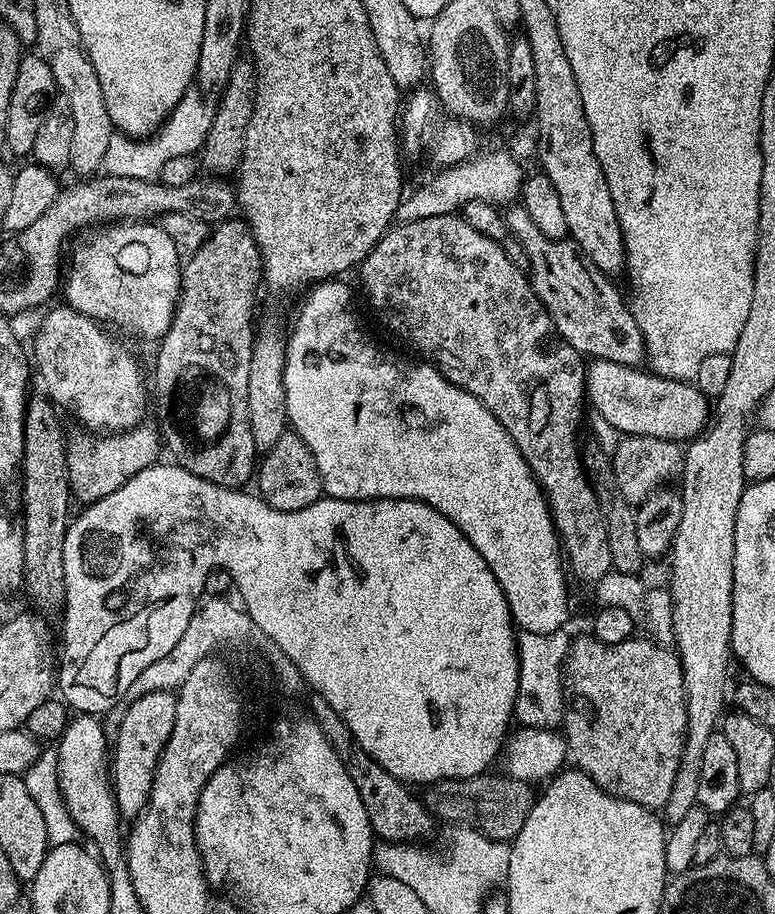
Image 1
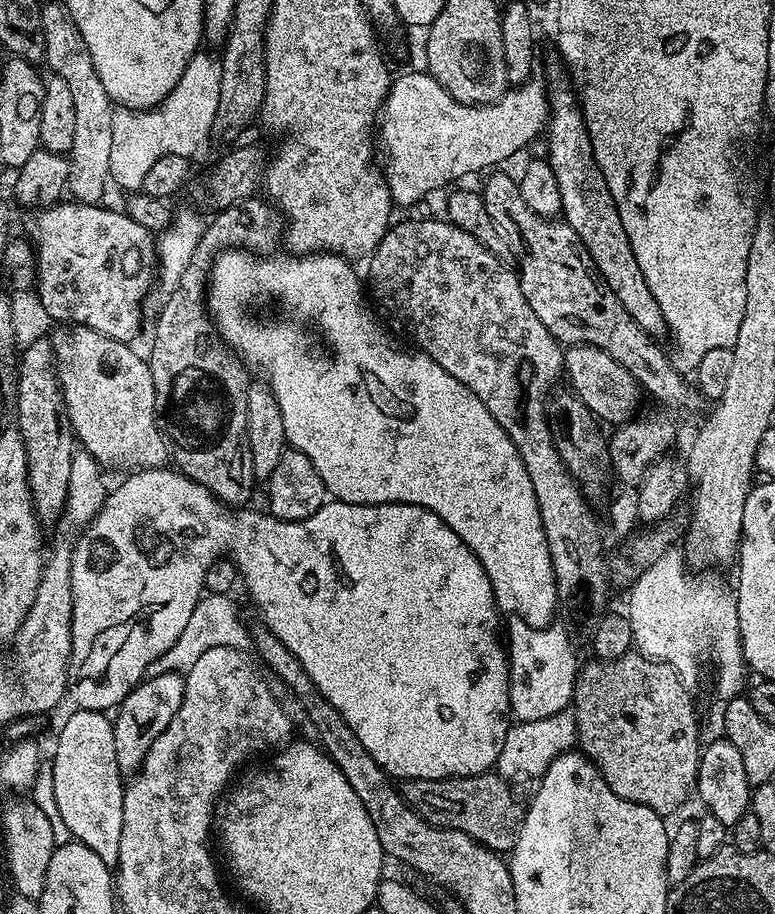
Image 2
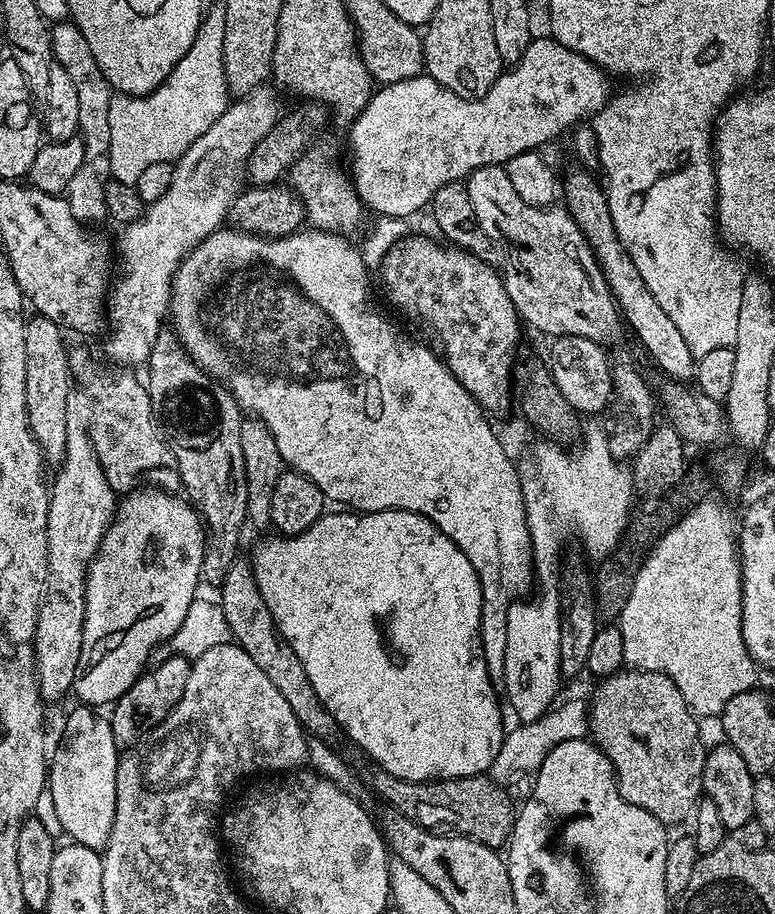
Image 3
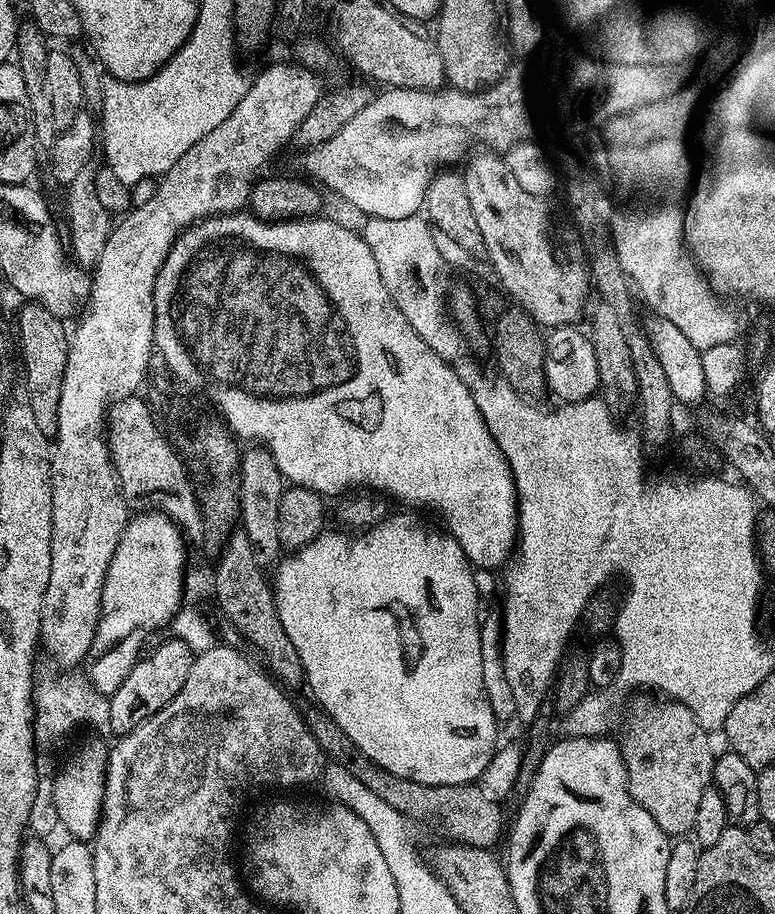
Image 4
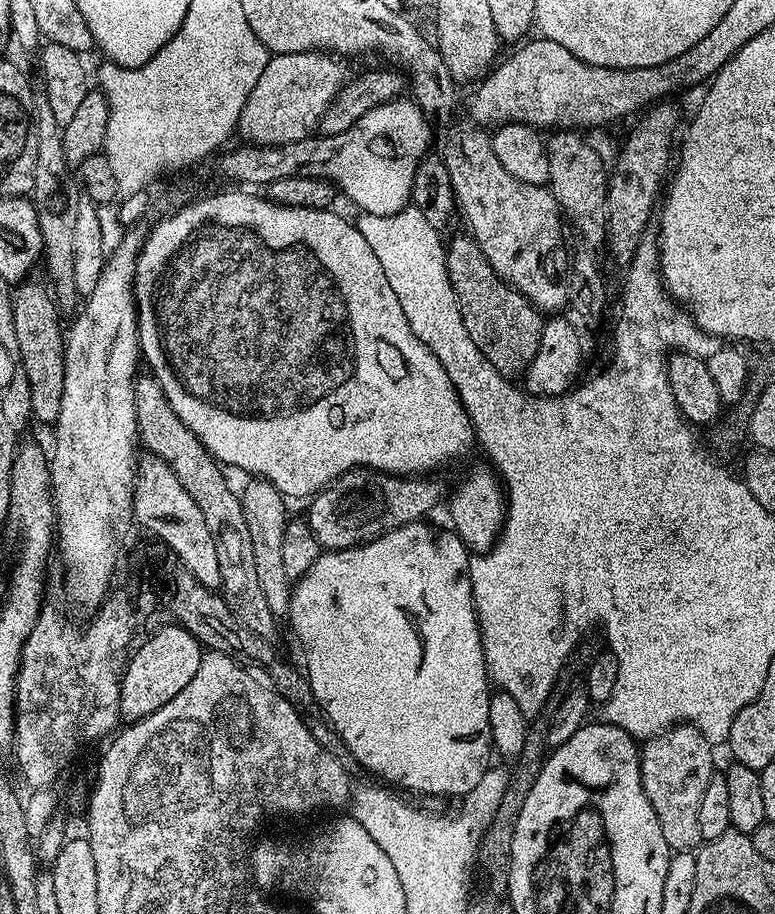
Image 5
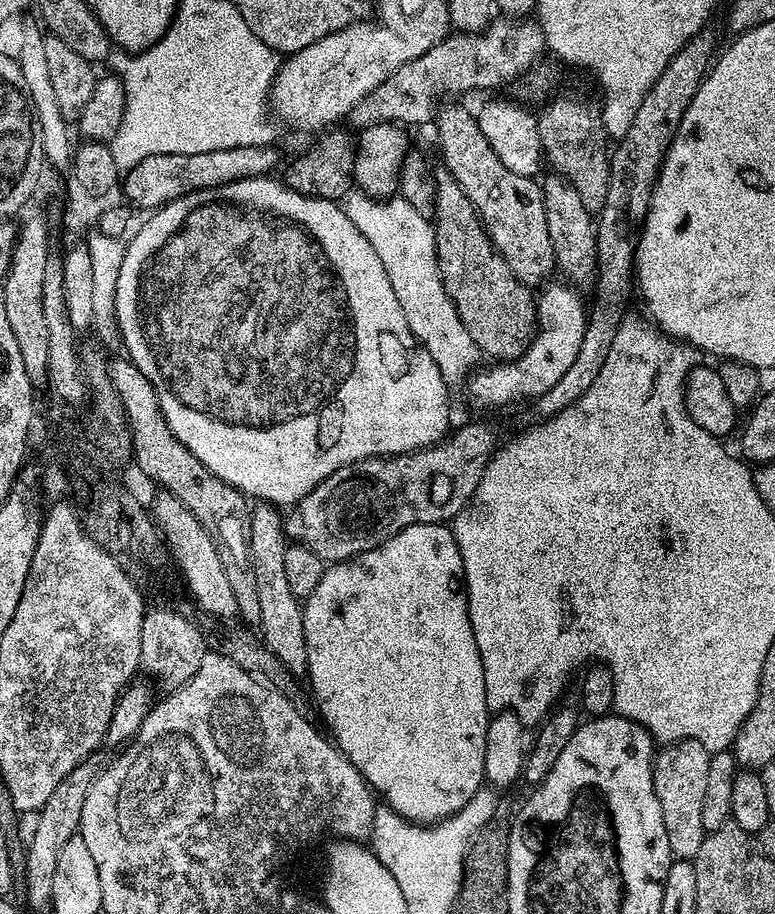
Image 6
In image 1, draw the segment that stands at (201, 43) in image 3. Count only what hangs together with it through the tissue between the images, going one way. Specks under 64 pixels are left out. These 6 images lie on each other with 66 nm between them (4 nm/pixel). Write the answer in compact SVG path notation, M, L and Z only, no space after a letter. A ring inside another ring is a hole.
M189 90L178 102L178 106L174 106L174 110L169 114L168 119L143 142L133 142L123 134L113 134L109 146L106 147L103 171L109 176L156 180L159 177L160 168L164 167L170 158L199 153L212 125L213 114L210 104L208 108L208 104L203 98L205 99L199 91Z

